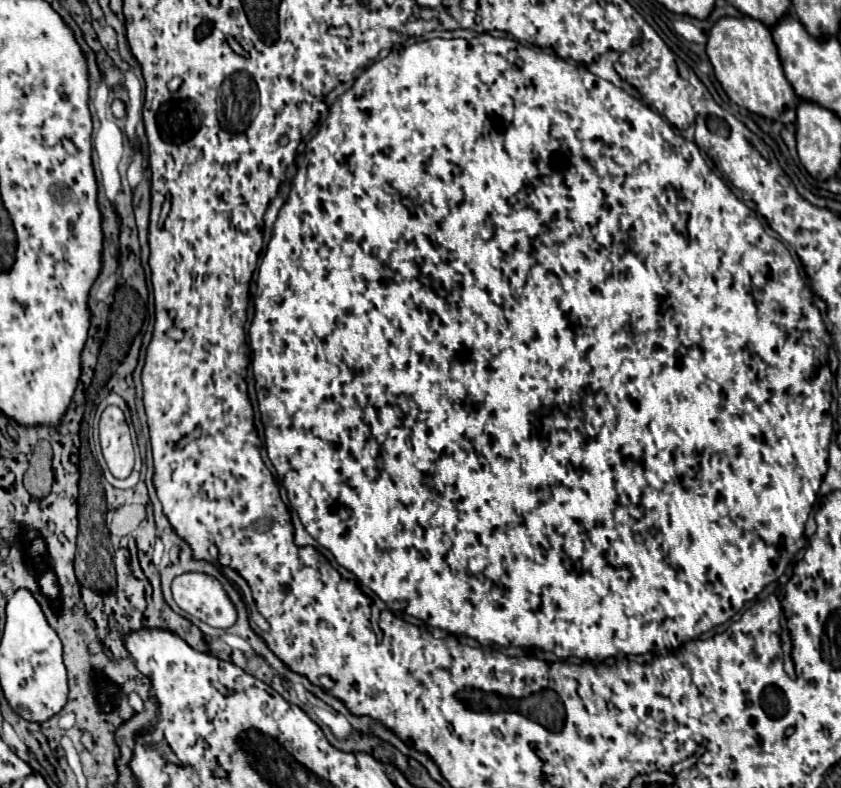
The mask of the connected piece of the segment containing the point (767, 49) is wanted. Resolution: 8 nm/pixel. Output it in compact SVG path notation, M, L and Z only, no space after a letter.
M722 17L708 33L706 53L726 95L740 107L780 123L796 121L796 93L784 77L770 27L752 17Z

